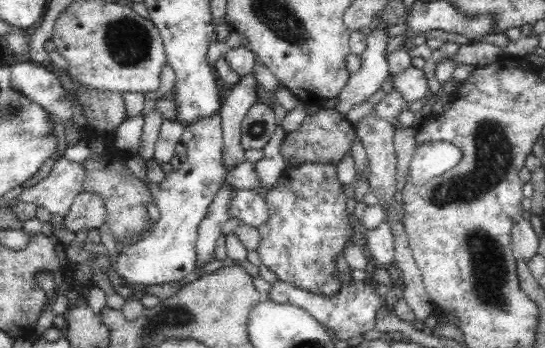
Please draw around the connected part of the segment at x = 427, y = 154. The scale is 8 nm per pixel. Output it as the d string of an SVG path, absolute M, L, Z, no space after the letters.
M423 141L413 151L409 163L409 177L413 187L425 187L431 179L455 169L461 163L461 151L443 141Z

